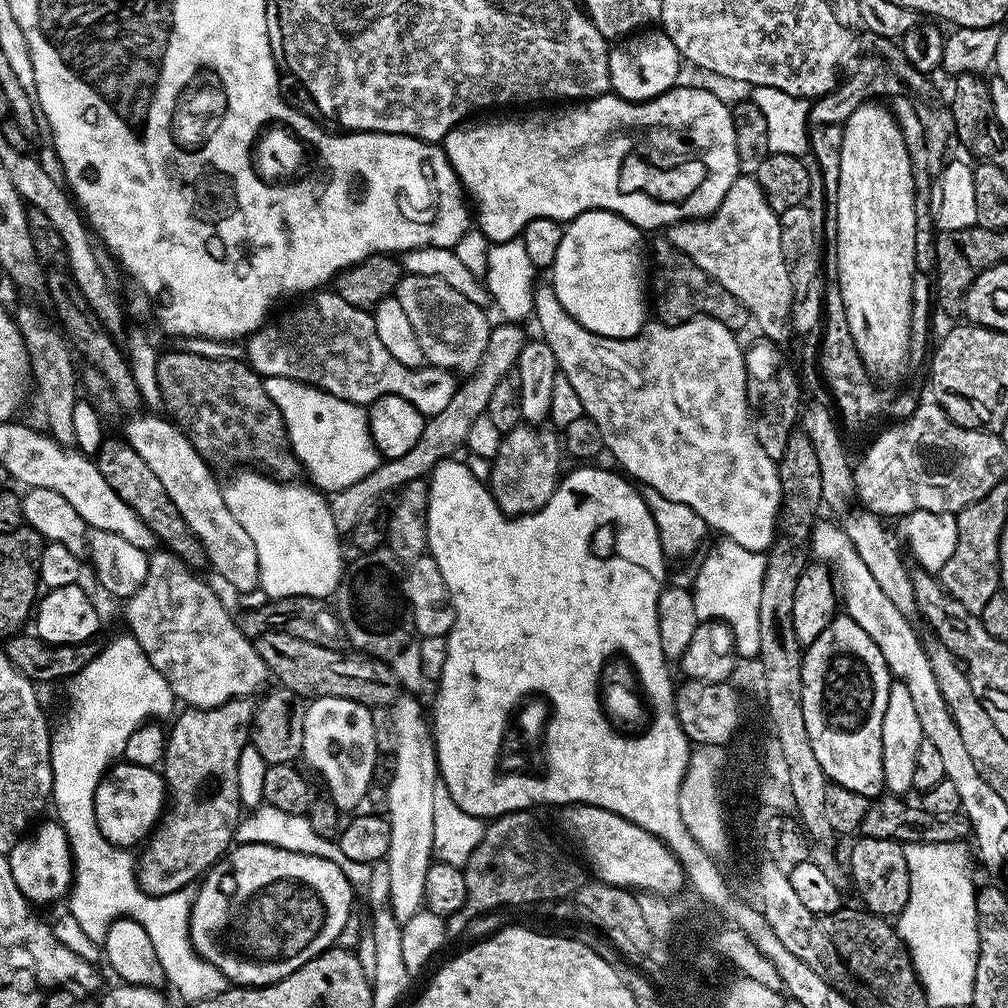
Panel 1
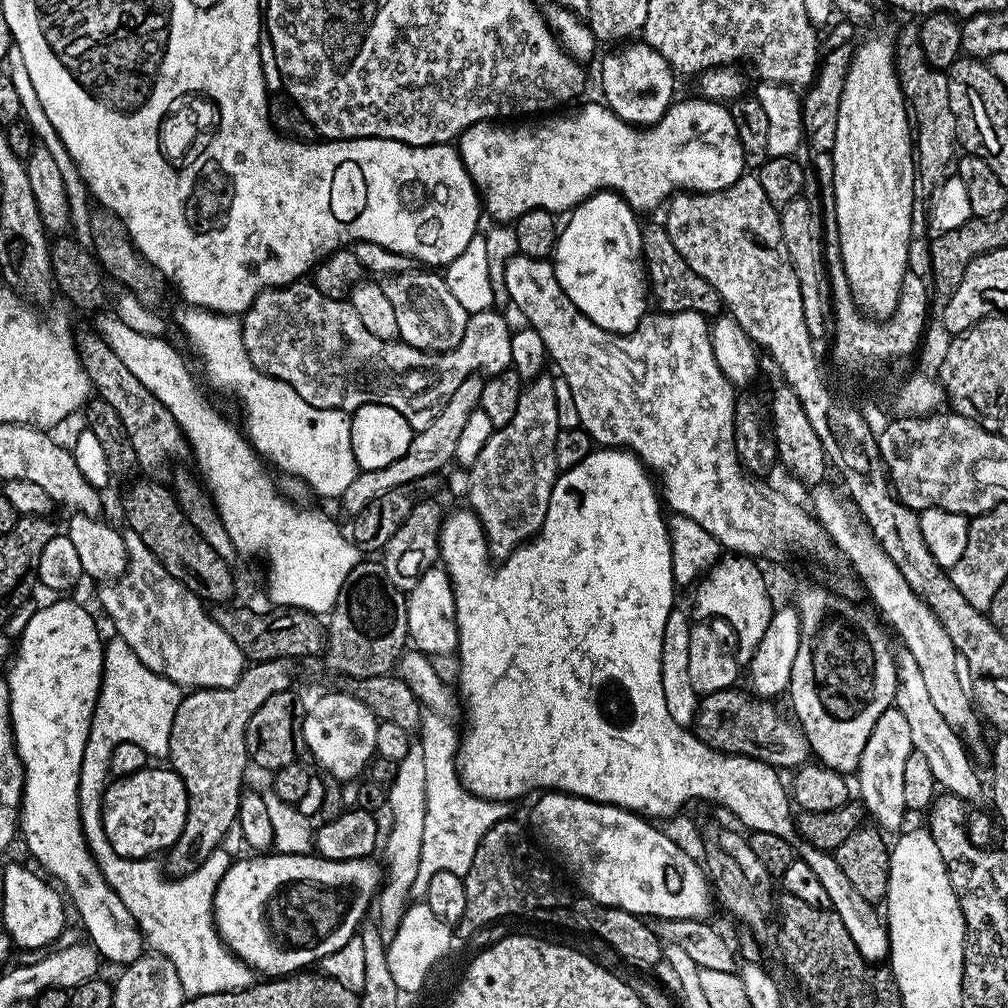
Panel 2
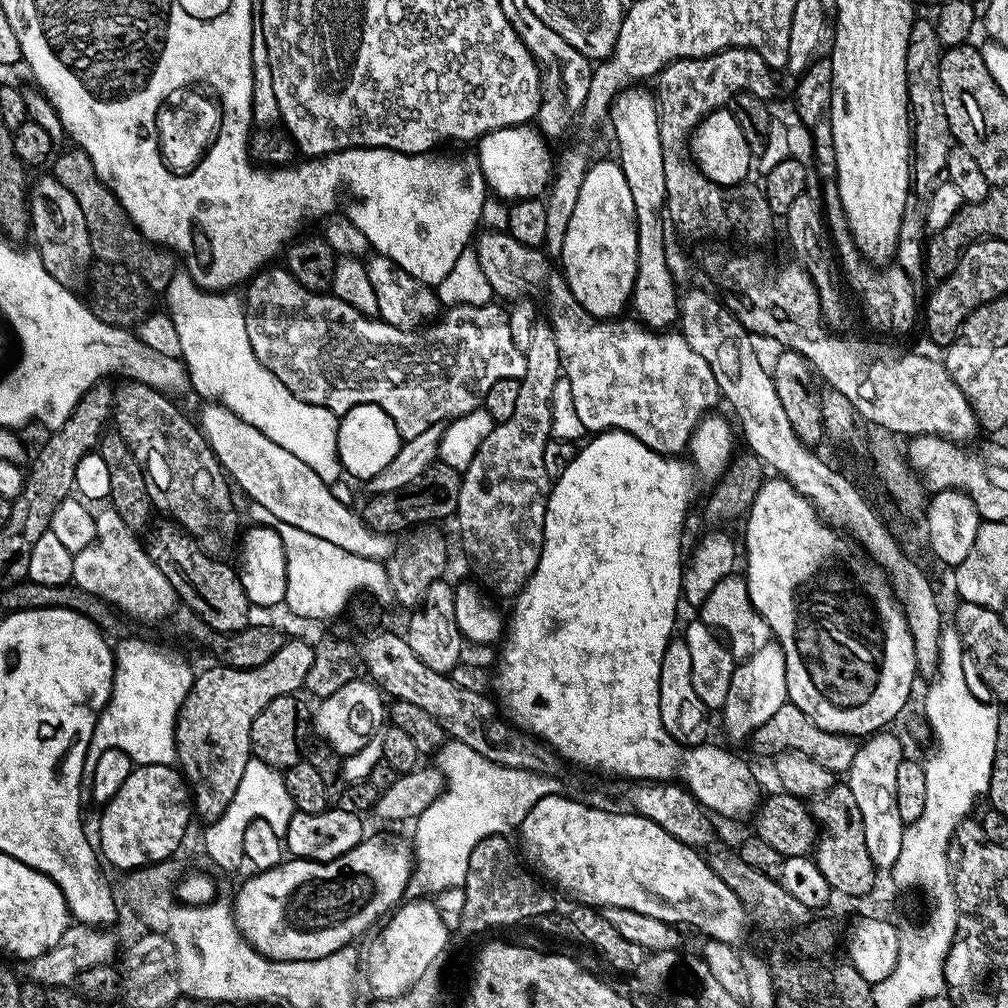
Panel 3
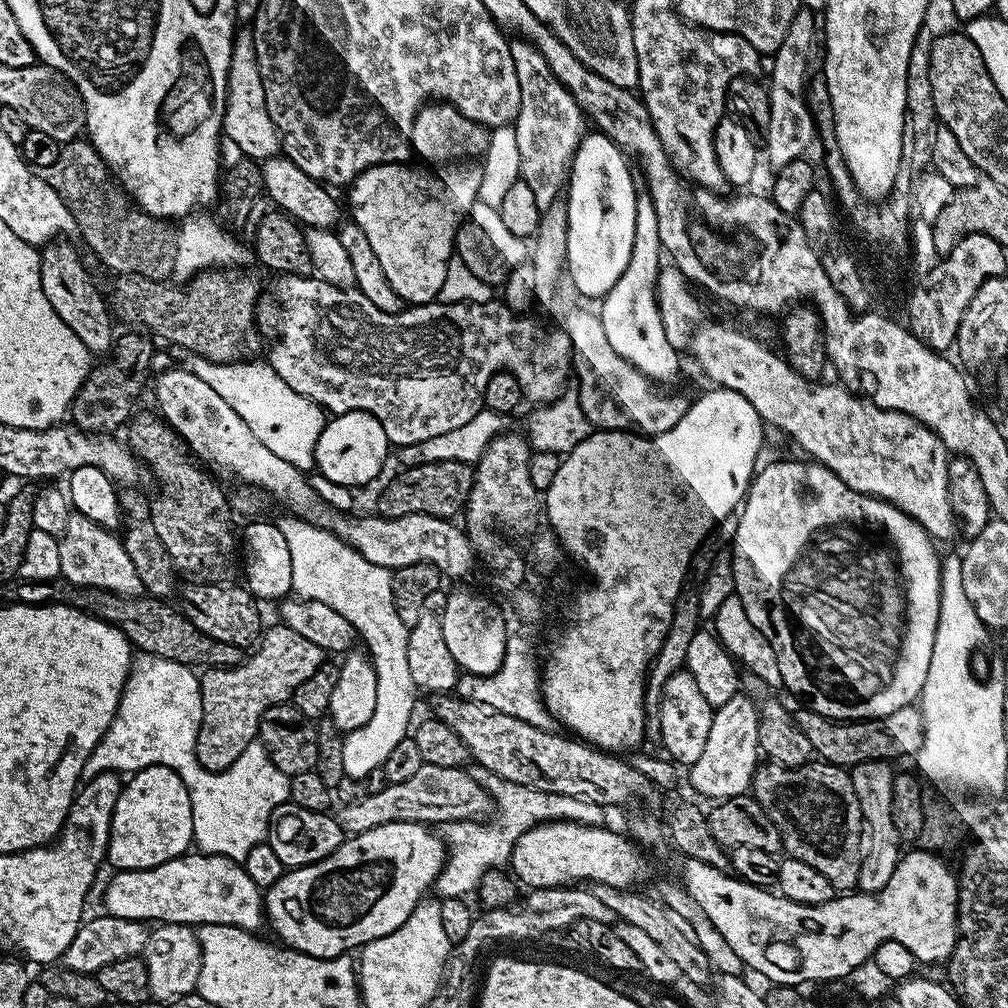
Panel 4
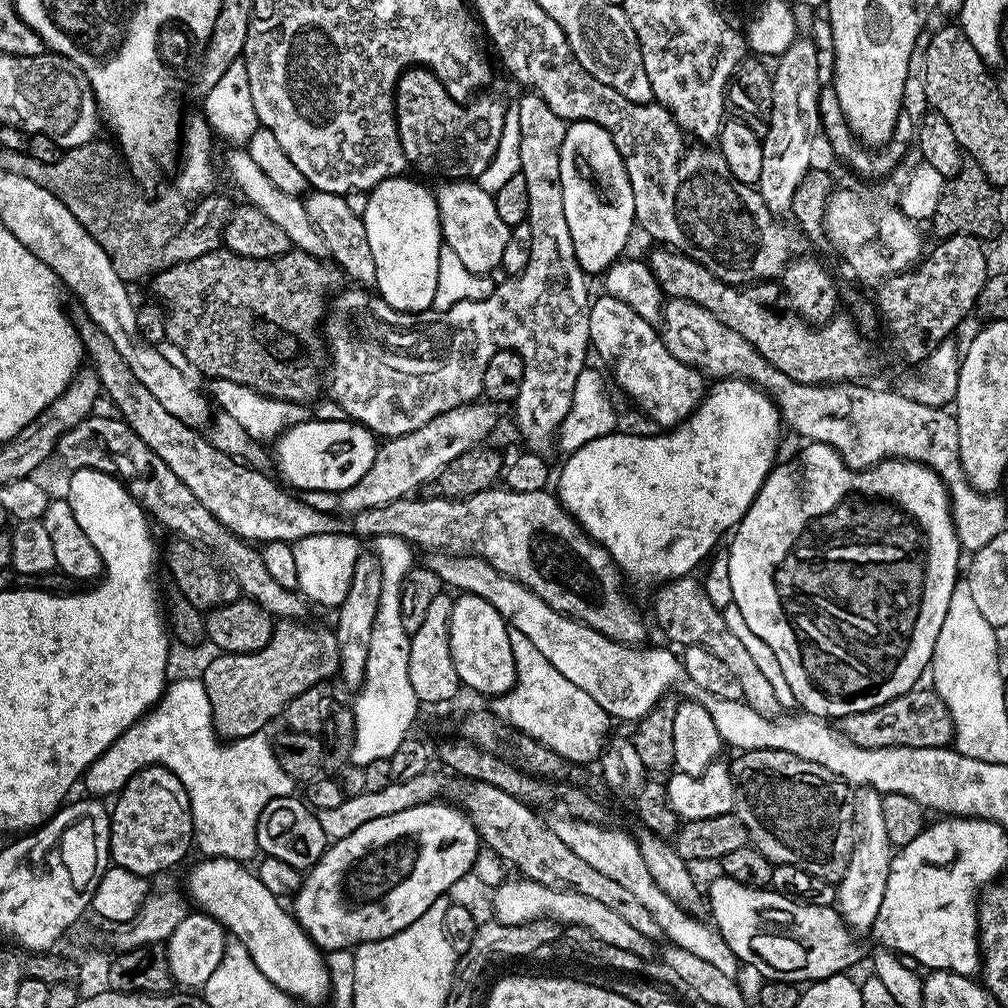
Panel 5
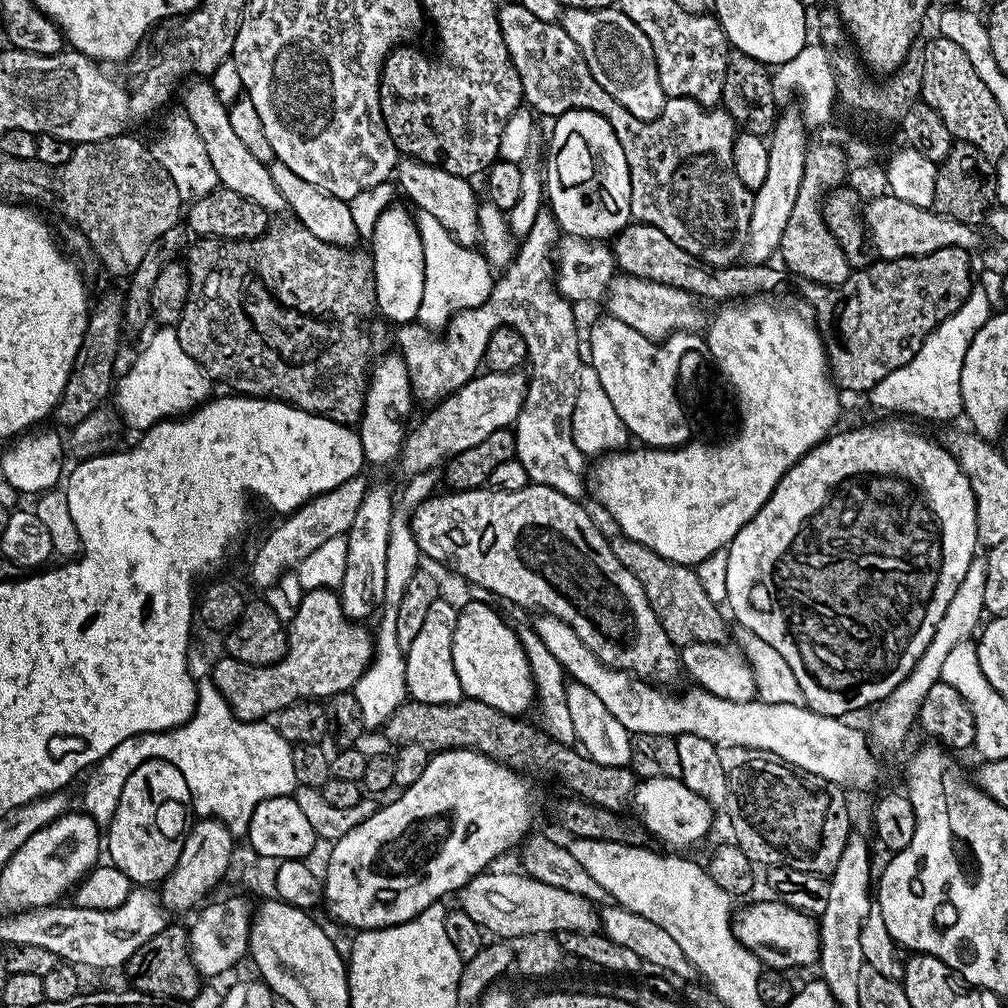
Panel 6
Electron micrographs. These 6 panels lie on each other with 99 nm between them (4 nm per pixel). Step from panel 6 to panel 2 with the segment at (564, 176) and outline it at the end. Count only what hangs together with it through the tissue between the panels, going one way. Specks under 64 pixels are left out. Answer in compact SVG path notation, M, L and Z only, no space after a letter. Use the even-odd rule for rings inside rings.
M595 192L571 209L568 225L565 228L563 225L556 237L554 267L562 290L566 290L570 302L574 302L590 322L602 326L602 330L607 332L633 332L649 311L650 292L646 287L646 269L640 255L642 224L636 221L636 216L632 207L615 192Z

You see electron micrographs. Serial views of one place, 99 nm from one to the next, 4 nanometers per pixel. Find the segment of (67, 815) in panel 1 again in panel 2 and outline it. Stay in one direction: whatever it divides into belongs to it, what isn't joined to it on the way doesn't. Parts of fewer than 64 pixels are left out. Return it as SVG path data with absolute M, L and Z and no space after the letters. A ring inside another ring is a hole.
M112 638L112 641L107 641L104 649L104 676L100 679L100 697L96 700L96 712L92 715L84 761L80 767L82 830L106 882L118 894L118 898L126 902L130 914L134 914L147 947L153 953L166 957L174 970L178 970L178 982L182 982L182 990L189 997L215 992L237 992L252 987L254 972L224 945L216 933L211 895L205 894L193 908L184 908L184 888L180 885L183 883L169 878L161 861L159 864L159 859L131 860L114 854L114 846L110 846L106 838L106 830L100 817L104 789L110 776L108 767L112 752L120 744L133 744L142 746L142 750L150 758L167 757L170 726L174 722L174 714L181 699L181 685L150 670L140 661L138 654L134 654L134 650L126 646L124 640Z

